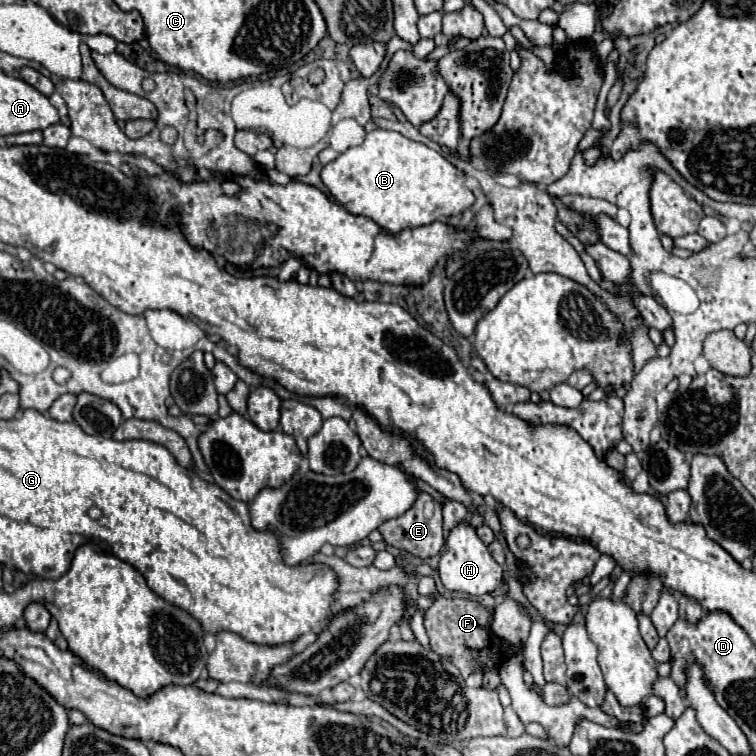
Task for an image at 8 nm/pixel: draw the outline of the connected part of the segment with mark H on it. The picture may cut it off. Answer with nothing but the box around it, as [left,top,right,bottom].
[438,523,504,597]

